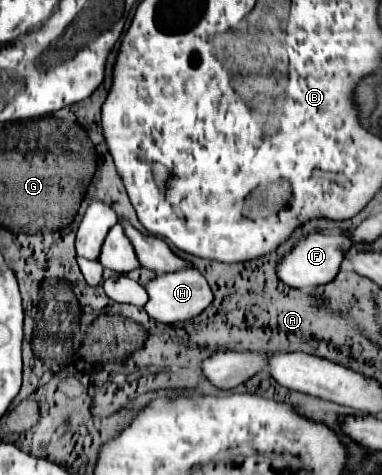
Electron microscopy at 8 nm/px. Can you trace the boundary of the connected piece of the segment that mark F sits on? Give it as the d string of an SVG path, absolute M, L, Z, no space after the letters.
M309 233L305 237L301 237L279 261L277 261L277 269L275 275L279 281L283 281L289 287L295 289L303 289L303 291L311 291L319 285L325 285L329 281L333 281L333 277L337 275L341 261L343 261L343 253L341 249L347 249L353 241L343 237L343 235L321 235L321 233Z

